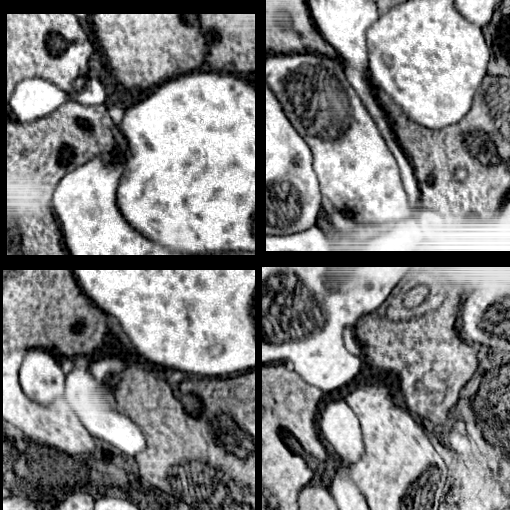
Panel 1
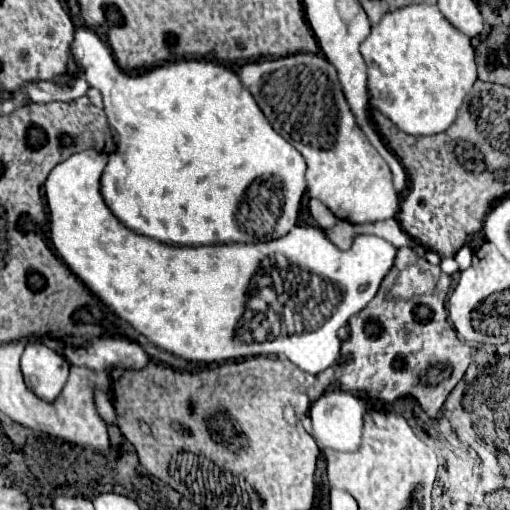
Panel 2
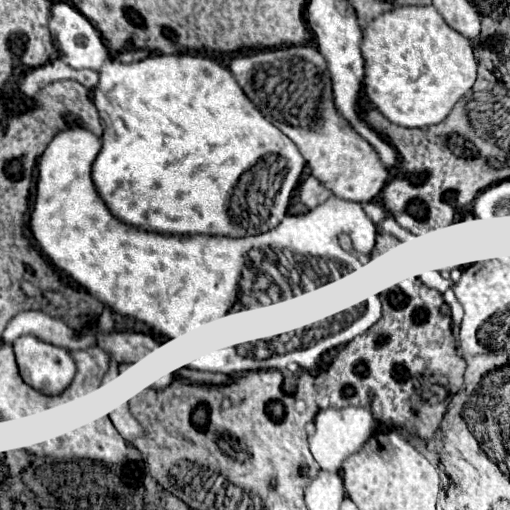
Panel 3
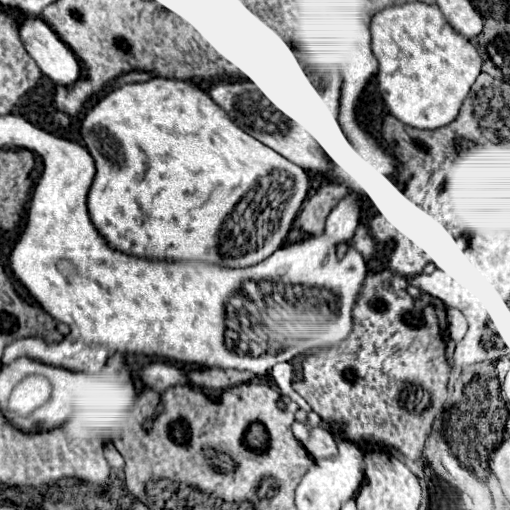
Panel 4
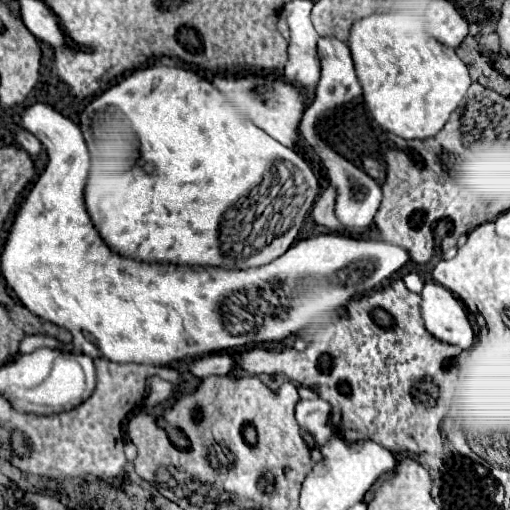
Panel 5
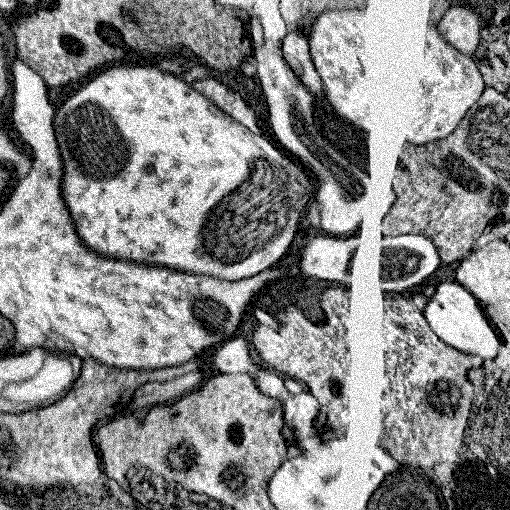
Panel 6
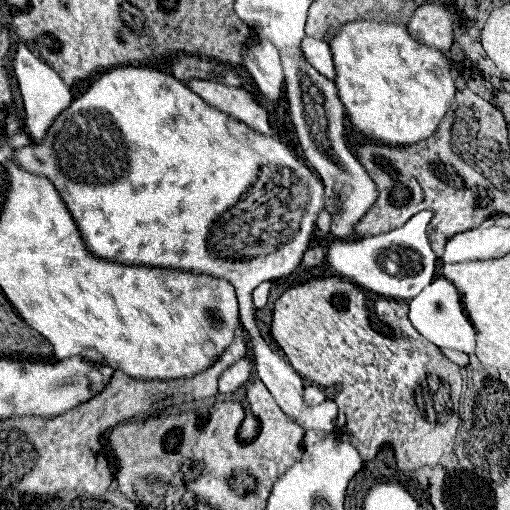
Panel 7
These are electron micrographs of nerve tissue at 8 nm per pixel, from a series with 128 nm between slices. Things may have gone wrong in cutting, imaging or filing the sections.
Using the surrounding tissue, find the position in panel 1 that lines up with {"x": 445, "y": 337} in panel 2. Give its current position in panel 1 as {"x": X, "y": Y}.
{"x": 451, "y": 349}

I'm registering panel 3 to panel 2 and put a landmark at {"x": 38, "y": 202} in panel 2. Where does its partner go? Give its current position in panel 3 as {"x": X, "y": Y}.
{"x": 31, "y": 183}

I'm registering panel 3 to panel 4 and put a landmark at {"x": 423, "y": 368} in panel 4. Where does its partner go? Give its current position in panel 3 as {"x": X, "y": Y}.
{"x": 438, "y": 365}

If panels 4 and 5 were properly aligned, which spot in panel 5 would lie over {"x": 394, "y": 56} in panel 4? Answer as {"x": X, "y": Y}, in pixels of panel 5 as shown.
{"x": 383, "y": 66}

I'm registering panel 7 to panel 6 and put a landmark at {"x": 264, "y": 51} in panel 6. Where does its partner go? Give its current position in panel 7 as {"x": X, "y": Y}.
{"x": 289, "y": 56}

